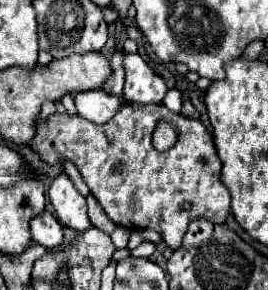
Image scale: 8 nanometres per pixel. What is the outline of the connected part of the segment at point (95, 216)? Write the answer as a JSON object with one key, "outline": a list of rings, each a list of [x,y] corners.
{"outline":[[[90,194],[88,196],[88,216],[90,216],[90,222],[98,228],[98,230],[102,230],[102,232],[112,232],[114,228],[116,228],[116,224],[104,214],[104,210],[102,210],[102,206],[96,202],[96,198]]]}

